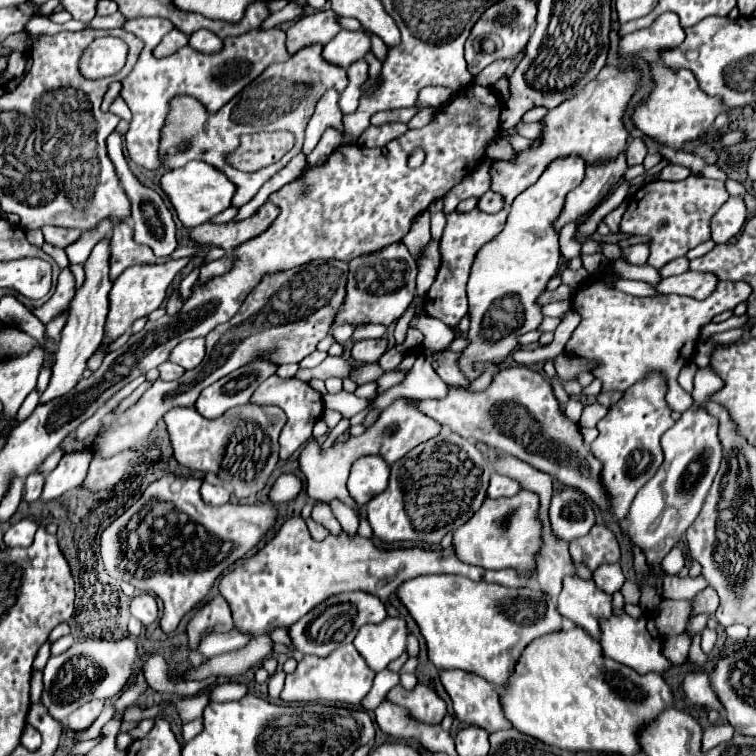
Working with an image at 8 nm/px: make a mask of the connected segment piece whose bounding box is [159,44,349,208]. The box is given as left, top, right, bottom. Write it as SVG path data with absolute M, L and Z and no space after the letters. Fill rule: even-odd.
M311 44L311 46L301 48L297 54L289 56L289 60L285 60L281 64L271 64L261 76L257 76L245 90L241 90L233 100L229 100L217 112L207 112L205 106L199 100L195 100L193 96L187 96L187 94L175 96L169 102L169 114L165 118L165 126L161 128L161 144L159 144L161 146L159 148L161 166L173 170L173 168L185 166L191 160L203 160L203 162L219 168L221 172L225 172L227 178L231 178L231 182L235 182L237 198L233 198L233 206L241 208L243 204L247 204L275 172L279 172L295 154L301 152L303 132L305 132L309 118L313 116L313 110L315 110L315 104L319 102L319 98L331 88L335 88L341 94L349 84L347 70L327 62L321 56L321 52L323 52L321 44ZM277 130L287 130L295 136L295 146L279 162L263 168L261 172L253 172L253 174L235 170L227 162L227 156L233 150L237 150L241 134L277 132ZM181 140L191 142L187 152L169 156L167 150L171 146L181 144Z

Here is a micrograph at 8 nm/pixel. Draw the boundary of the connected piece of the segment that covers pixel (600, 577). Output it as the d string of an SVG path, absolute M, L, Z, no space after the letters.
M601 564L599 568L593 570L593 582L601 586L601 590L605 590L607 594L613 594L621 588L621 584L625 582L625 576L619 564Z

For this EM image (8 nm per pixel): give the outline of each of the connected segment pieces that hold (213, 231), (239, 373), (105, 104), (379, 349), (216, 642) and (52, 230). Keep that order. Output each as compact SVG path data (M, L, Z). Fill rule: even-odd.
M267 202L259 208L259 212L255 216L251 216L243 222L227 222L223 226L207 224L205 228L193 228L191 236L197 244L221 246L225 252L231 252L237 246L241 246L243 242L263 234L263 230L267 230L277 216L279 216L279 208L271 202Z
M253 362L241 370L235 370L233 374L213 382L211 386L207 386L201 396L195 402L195 408L201 416L205 418L219 418L223 416L227 410L235 408L235 406L243 406L249 402L251 394L257 390L257 386L273 376L277 370L277 366L273 366L273 362Z
M118 81L116 82L113 82L112 84L110 84L105 96L104 96L104 99L103 99L103 102L101 104L101 108L103 108L103 111L106 112L108 111L108 108L110 106L110 104L113 102L113 100L119 96L120 94L120 91L121 91L121 86L122 84Z
M365 338L355 342L351 354L359 364L373 364L385 354L387 346L389 346L387 338Z
M231 630L231 632L225 632L225 634L207 634L205 640L201 640L197 644L197 650L201 656L205 658L211 658L211 656L217 656L217 654L223 654L223 652L229 652L233 648L239 648L243 644L247 644L251 638L247 634L241 634L237 630Z
M43 226L41 232L45 236L45 242L51 246L57 246L57 248L65 248L81 236L79 230L65 230L65 228L57 228L57 226Z

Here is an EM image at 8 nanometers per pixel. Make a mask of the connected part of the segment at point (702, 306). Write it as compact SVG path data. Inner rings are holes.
M593 280L581 286L573 296L573 308L581 314L581 322L567 340L565 354L599 362L603 376L599 378L603 382L601 392L623 392L637 382L643 372L665 370L671 386L671 408L685 412L693 404L693 396L677 384L677 376L691 360L701 328L709 324L713 316L733 310L739 302L747 300L749 294L751 286L745 282L719 282L717 290L705 300L679 294L637 298L611 288L607 282Z

